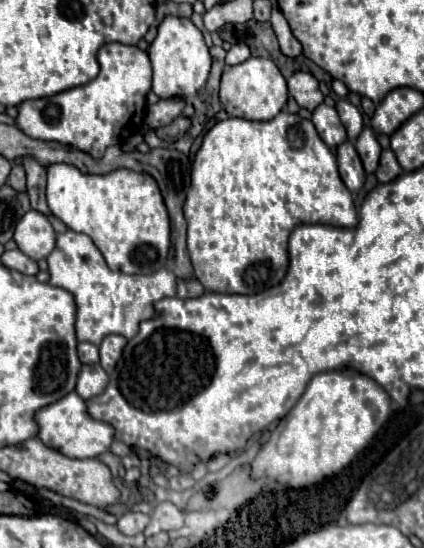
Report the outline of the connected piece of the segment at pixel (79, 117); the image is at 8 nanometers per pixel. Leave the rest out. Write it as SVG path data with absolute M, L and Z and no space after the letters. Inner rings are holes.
M118 42L104 44L98 52L98 62L100 74L88 84L64 90L50 98L22 102L18 106L20 114L16 126L30 138L70 144L94 158L102 158L108 146L118 144L118 138L130 136L130 132L142 124L152 68L146 52Z

